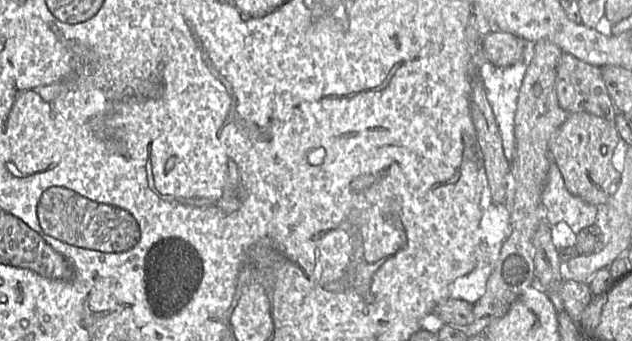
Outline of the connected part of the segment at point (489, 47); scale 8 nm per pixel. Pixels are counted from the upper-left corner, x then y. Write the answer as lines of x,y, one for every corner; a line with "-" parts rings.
490,31
482,38
483,58
497,67
522,61
524,40
508,32

